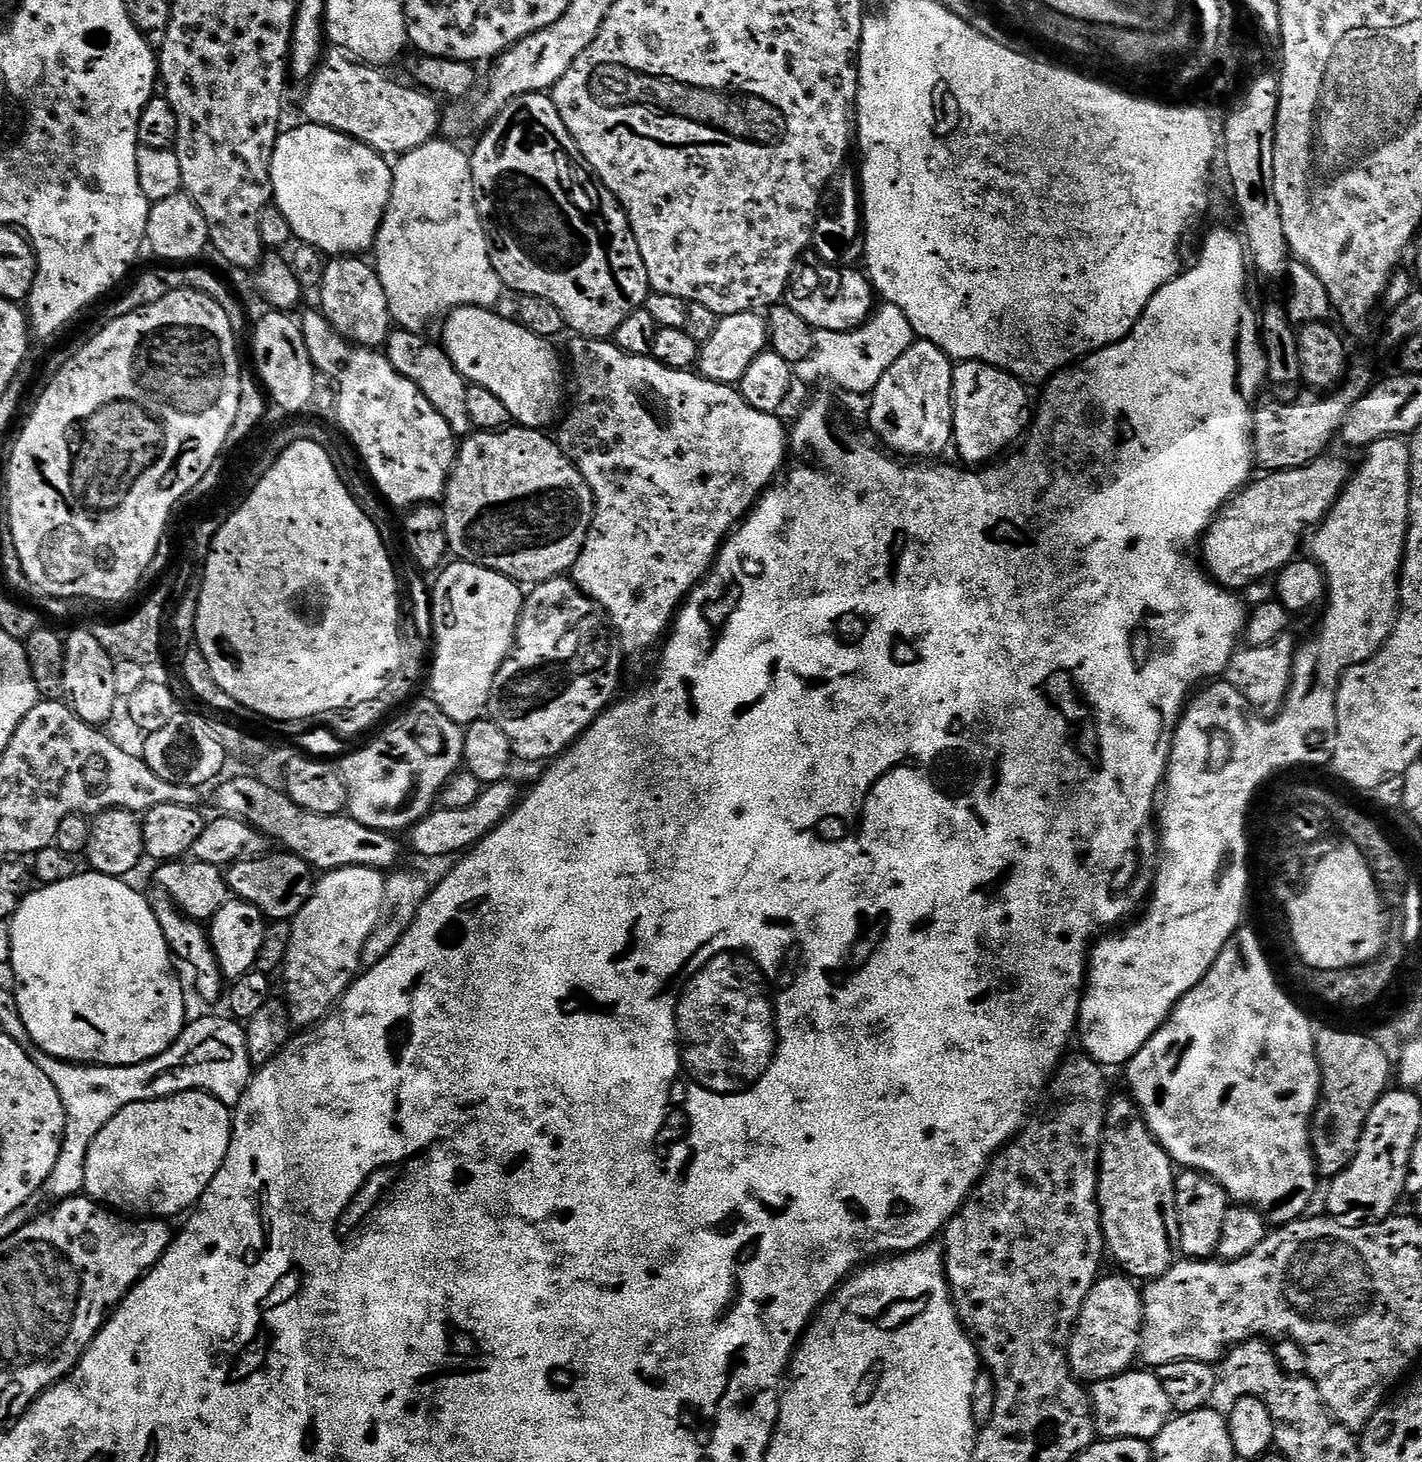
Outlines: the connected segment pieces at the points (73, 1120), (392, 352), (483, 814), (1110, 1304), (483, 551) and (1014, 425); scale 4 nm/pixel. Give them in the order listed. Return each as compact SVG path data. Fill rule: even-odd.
M37 1051L34 1059L42 1074L46 1074L50 1082L54 1082L68 1115L67 1139L52 1171L53 1185L66 1183L68 1176L83 1177L84 1159L88 1156L90 1138L97 1136L126 1105L143 1100L157 1101L166 1095L175 1094L184 1090L186 1079L186 1074L170 1072L170 1068L164 1068L154 1076L152 1060L132 1064L128 1068L106 1068L57 1060L42 1051Z
M407 330L389 331L386 341L387 358L394 366L394 370L402 374L402 378L414 382L414 386L422 390L426 402L430 402L430 406L434 406L434 410L438 410L438 414L446 418L453 432L467 433L472 428L472 419L470 414L466 414L466 394L469 387L466 385L464 375L456 369L454 362L441 345L431 344L426 337L427 335L419 332Z
M508 777L497 783L487 785L484 791L466 808L435 809L427 813L418 824L413 823L409 829L410 844L422 856L446 856L466 847L475 847L485 834L492 832L509 815L520 800L515 779Z
M1101 1275L1084 1299L1080 1318L1072 1333L1072 1342L1068 1345L1072 1371L1081 1381L1095 1382L1114 1378L1129 1371L1140 1355L1143 1324L1141 1289L1135 1279L1119 1275Z
M505 426L499 430L476 430L465 435L456 449L456 463L448 475L448 486L444 489L442 509L444 511L444 534L453 557L466 564L486 566L490 570L500 572L524 586L535 586L551 580L553 576L563 576L575 569L576 560L584 548L588 531L592 528L592 516L596 512L596 499L592 496L592 487L582 478L572 459L560 448L555 439L552 440L543 431L523 426Z
M962 360L952 369L952 430L954 433L954 448L960 451L965 465L980 466L995 454L999 448L1004 448L1016 436L1020 428L1020 419L1028 408L1028 392L1023 388L1021 377L1010 372L1003 372L993 364L981 360Z

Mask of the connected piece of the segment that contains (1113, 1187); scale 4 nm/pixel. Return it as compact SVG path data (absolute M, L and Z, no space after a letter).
M1127 1095L1120 1096L1111 1101L1108 1105L1108 1122L1104 1129L1104 1149L1100 1151L1100 1226L1104 1230L1104 1242L1107 1251L1121 1264L1123 1271L1129 1277L1135 1278L1140 1282L1147 1282L1158 1279L1160 1275L1166 1274L1173 1263L1178 1259L1178 1237L1180 1227L1178 1226L1178 1214L1176 1213L1176 1176L1174 1175L1174 1165L1172 1159L1156 1141L1155 1136L1148 1131L1148 1126L1144 1122L1143 1116L1140 1115L1139 1108Z

